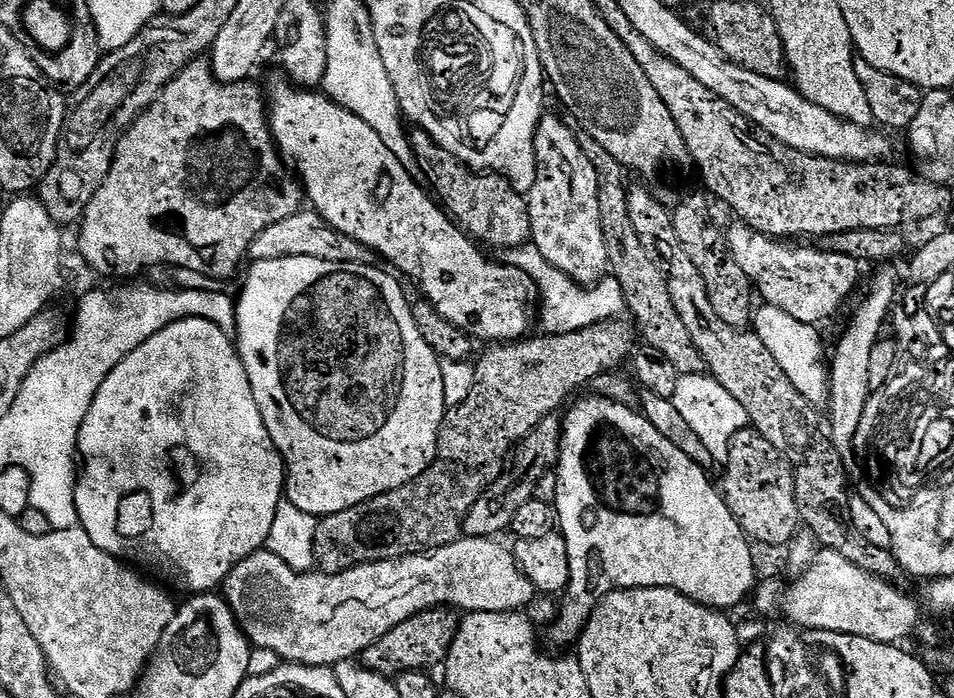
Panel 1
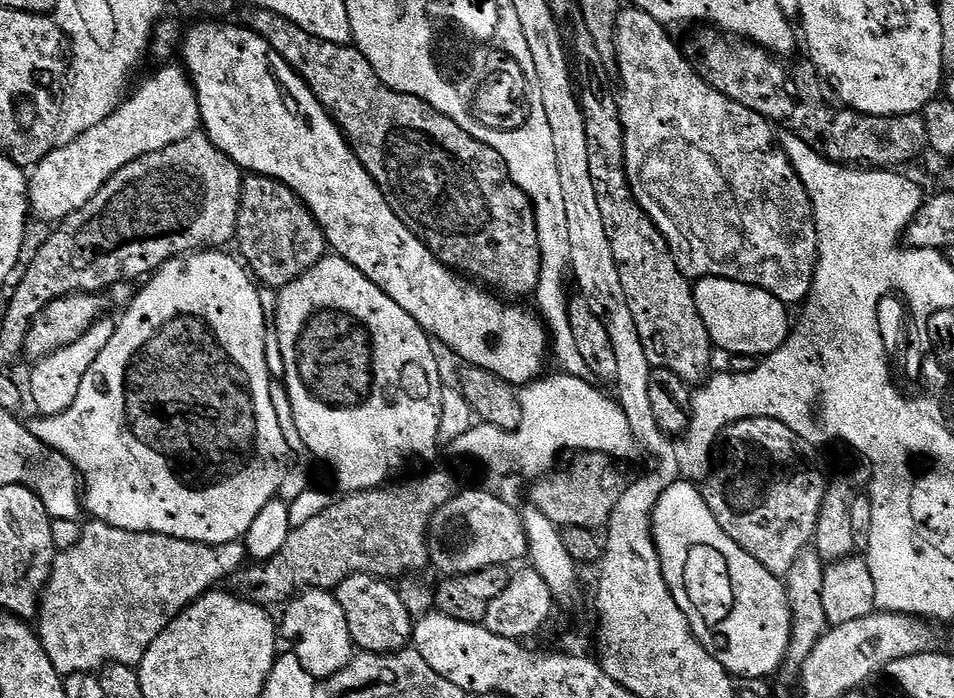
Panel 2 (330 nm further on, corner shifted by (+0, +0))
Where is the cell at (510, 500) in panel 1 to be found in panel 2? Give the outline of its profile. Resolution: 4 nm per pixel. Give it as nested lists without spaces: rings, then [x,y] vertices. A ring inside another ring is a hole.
[[[578,452],[571,458],[573,460],[565,468],[557,467],[535,485],[537,488],[532,492],[531,503],[561,529],[570,526],[603,529],[614,506],[618,506],[618,498],[626,494],[630,476],[620,469],[623,467],[613,457],[601,452]]]

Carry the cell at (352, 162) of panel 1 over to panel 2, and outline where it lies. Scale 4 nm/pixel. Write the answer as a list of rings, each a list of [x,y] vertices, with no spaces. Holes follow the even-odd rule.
[[[233,22],[193,23],[191,25],[192,29],[190,29],[189,32],[187,29],[186,35],[182,40],[182,56],[184,52],[185,60],[183,63],[186,65],[187,71],[192,77],[192,85],[196,87],[202,131],[204,135],[210,138],[210,142],[214,142],[214,146],[218,146],[218,150],[222,150],[222,154],[229,156],[245,173],[255,174],[257,176],[269,176],[278,182],[282,182],[286,186],[290,186],[290,190],[294,190],[294,194],[298,194],[298,198],[302,198],[304,205],[312,211],[314,218],[319,222],[320,228],[324,232],[324,237],[328,240],[329,249],[331,249],[335,255],[350,261],[358,270],[362,270],[362,274],[366,274],[370,278],[370,282],[377,284],[391,300],[398,302],[398,306],[402,306],[402,310],[406,310],[406,314],[413,316],[433,341],[439,342],[439,340],[441,340],[454,355],[461,356],[461,358],[464,359],[463,363],[465,365],[481,368],[482,370],[490,370],[490,374],[498,374],[498,378],[502,378],[506,382],[517,386],[530,384],[533,380],[541,379],[542,373],[545,371],[545,369],[543,370],[544,359],[549,359],[550,356],[550,333],[548,329],[545,328],[544,321],[540,319],[539,315],[537,315],[535,311],[523,312],[523,310],[516,305],[519,303],[505,302],[499,295],[485,290],[479,283],[473,282],[471,279],[453,272],[452,269],[444,265],[442,261],[400,221],[398,214],[394,214],[394,210],[390,206],[390,202],[382,194],[378,182],[374,182],[374,178],[370,178],[370,174],[364,169],[362,162],[356,156],[356,151],[354,151],[352,145],[349,144],[348,138],[344,134],[344,129],[336,123],[335,118],[332,117],[332,113],[329,112],[328,109],[324,107],[322,101],[316,97],[316,93],[312,91],[311,86],[284,61],[282,54],[278,54],[278,50],[274,50],[274,46],[270,46],[270,42],[266,42],[266,38],[262,38],[257,32],[252,31],[252,29],[247,26],[241,26],[241,28],[239,28],[238,25],[232,23]]]

